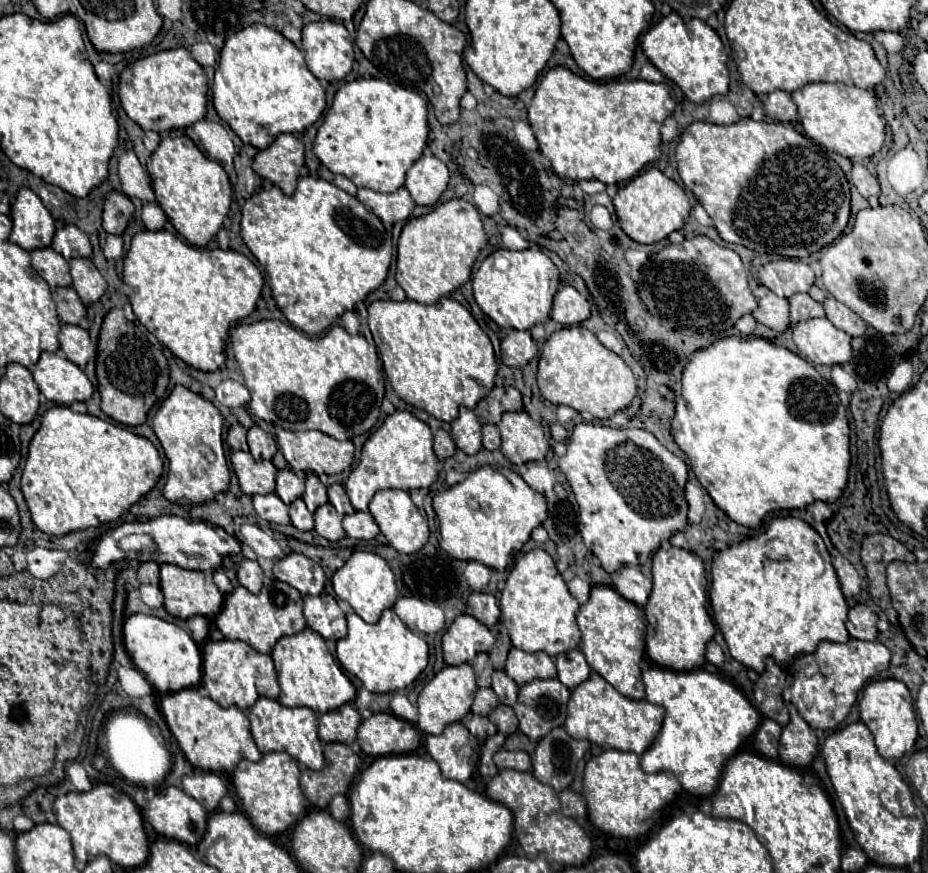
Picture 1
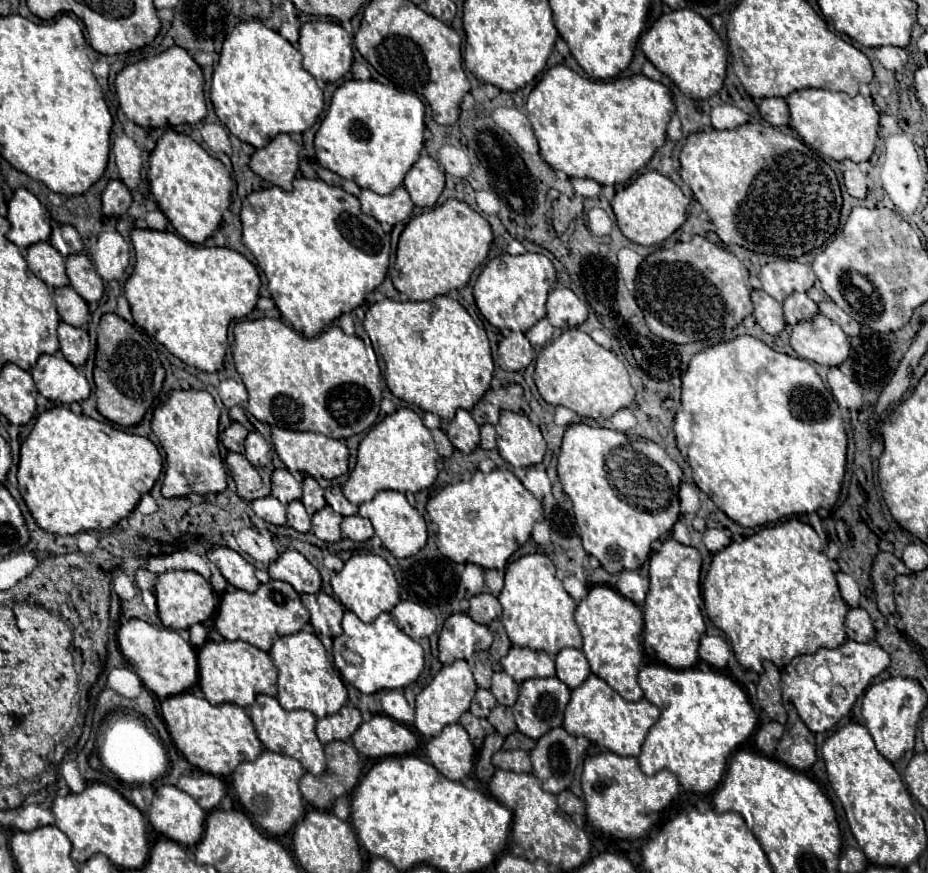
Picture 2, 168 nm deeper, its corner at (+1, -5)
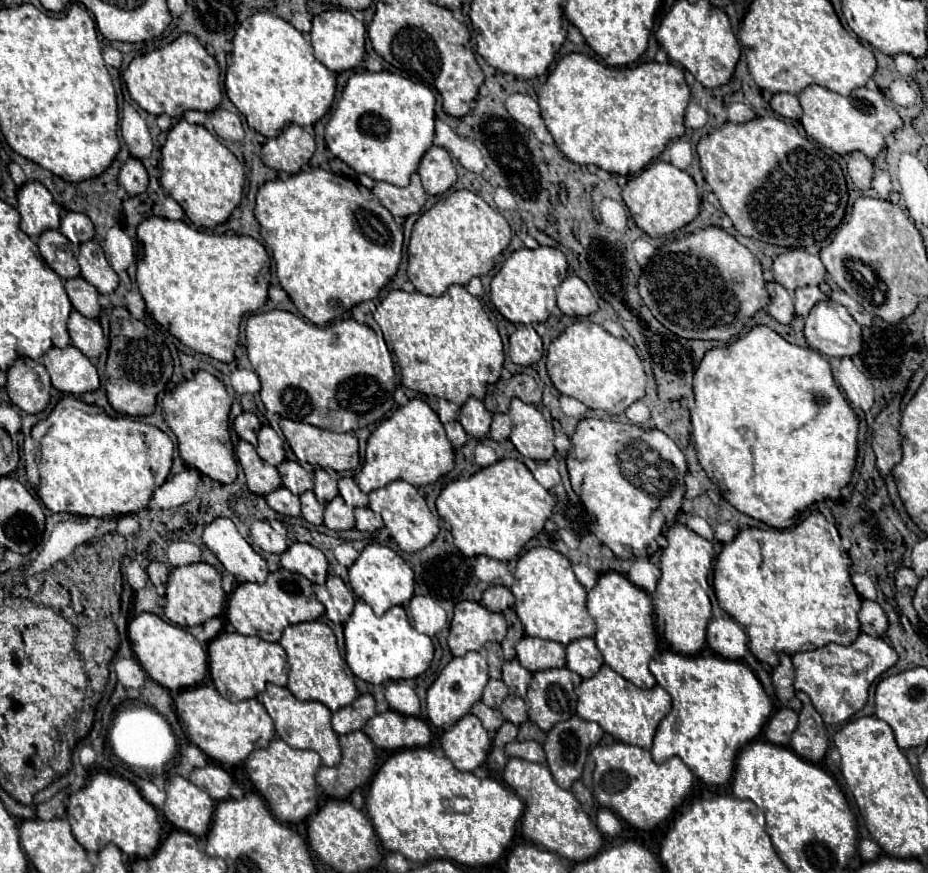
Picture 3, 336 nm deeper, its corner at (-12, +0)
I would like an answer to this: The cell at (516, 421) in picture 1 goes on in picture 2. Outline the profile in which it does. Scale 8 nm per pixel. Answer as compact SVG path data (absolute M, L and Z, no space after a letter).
M501 412L497 426L497 448L511 466L533 466L545 456L545 440L539 426L515 412Z

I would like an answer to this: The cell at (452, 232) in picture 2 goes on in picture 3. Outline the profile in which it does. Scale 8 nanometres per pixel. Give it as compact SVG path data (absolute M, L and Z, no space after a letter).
M468 189L454 191L446 199L438 201L414 223L412 237L408 243L408 279L414 283L416 291L438 297L450 285L466 285L472 277L486 275L494 267L498 255L508 247L510 237L512 231L508 221L496 209L492 209L480 195Z

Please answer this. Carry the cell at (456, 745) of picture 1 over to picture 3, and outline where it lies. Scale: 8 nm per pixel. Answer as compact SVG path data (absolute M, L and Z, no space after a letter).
M464 715L442 737L442 749L446 757L460 771L474 771L480 767L492 747L492 741L474 715Z

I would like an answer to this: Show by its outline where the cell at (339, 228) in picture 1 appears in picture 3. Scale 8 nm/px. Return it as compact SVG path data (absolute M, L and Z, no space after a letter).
M304 169L288 179L268 181L258 189L254 215L260 223L260 235L276 263L276 275L282 289L290 295L298 311L314 325L326 325L356 303L378 298L380 290L398 271L402 259L402 227L370 189L354 179L324 169Z

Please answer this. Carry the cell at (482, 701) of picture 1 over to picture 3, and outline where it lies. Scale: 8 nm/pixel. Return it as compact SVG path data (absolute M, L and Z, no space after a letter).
M490 679L484 687L484 695L482 695L482 701L488 705L488 707L500 707L502 701L506 699L508 695L508 687L504 685L504 681L500 679Z

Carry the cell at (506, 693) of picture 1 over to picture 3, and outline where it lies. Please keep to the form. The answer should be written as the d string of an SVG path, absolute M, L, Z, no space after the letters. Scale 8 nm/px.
M506 661L504 663L504 667L502 667L502 681L506 683L506 687L510 689L512 695L526 697L530 679L532 679L532 673L526 671L518 661Z

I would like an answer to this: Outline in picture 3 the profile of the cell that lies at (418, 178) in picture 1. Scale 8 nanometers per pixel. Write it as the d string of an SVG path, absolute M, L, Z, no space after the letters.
M432 145L418 165L418 175L430 195L446 193L456 181L454 163L444 147Z

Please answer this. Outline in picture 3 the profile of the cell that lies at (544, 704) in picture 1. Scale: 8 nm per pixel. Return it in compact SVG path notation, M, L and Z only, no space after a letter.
M566 667L534 673L524 697L530 721L534 721L542 731L548 731L554 723L570 719L576 713L578 697L574 689L580 681L580 675Z

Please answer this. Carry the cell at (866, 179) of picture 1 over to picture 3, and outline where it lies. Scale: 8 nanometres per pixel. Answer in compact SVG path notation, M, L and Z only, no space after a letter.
M860 151L850 153L846 167L848 167L848 175L852 177L852 181L854 181L854 185L858 189L870 189L874 165L864 153L860 153Z

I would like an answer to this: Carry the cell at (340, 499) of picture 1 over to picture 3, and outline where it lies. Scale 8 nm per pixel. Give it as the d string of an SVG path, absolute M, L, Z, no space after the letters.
M342 477L338 481L338 491L344 497L344 501L346 501L348 507L368 507L368 495L358 489L358 485L356 485L354 479Z

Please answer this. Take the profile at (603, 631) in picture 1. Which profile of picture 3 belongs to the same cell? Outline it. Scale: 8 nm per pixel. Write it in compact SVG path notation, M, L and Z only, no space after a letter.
M608 571L600 575L598 583L588 591L586 607L596 621L594 639L604 657L604 663L640 689L654 687L656 679L648 669L648 663L658 647L652 617L652 597L646 595L646 591L642 591L640 587L634 587L634 583L626 579L626 575Z

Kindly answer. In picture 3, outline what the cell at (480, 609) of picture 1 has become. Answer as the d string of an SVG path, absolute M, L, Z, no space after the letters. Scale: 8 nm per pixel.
M492 585L482 595L482 605L494 613L502 613L504 609L514 605L514 595L504 585Z

